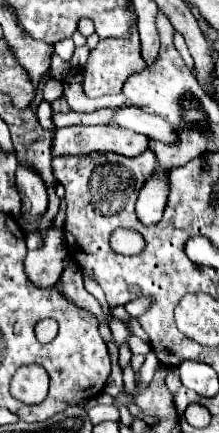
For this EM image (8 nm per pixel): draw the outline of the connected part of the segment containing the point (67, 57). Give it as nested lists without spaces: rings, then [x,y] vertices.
[[[65,39],[65,41],[61,41],[61,43],[55,43],[53,47],[55,47],[55,53],[57,53],[63,61],[71,61],[71,55],[73,55],[73,49],[75,49],[75,45],[73,45],[71,39]]]

